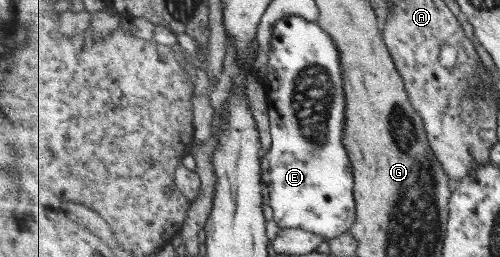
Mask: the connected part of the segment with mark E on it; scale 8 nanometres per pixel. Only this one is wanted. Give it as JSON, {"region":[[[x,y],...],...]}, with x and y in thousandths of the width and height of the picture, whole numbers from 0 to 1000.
{"region":[[[568,62],[544,109],[536,280],[524,311],[538,381],[546,568],[524,619],[526,708],[534,716],[546,856],[560,891],[594,887],[632,903],[658,934],[700,903],[714,856],[710,669],[690,564],[694,358],[686,233],[672,160],[634,82],[606,62]]]}

